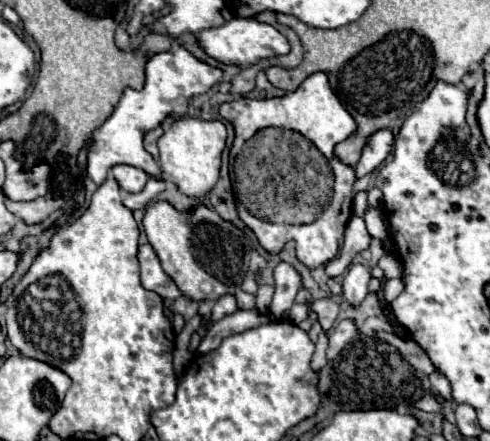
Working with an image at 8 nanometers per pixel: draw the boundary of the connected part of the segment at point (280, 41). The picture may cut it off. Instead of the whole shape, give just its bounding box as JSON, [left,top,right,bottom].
[198,17,290,67]

